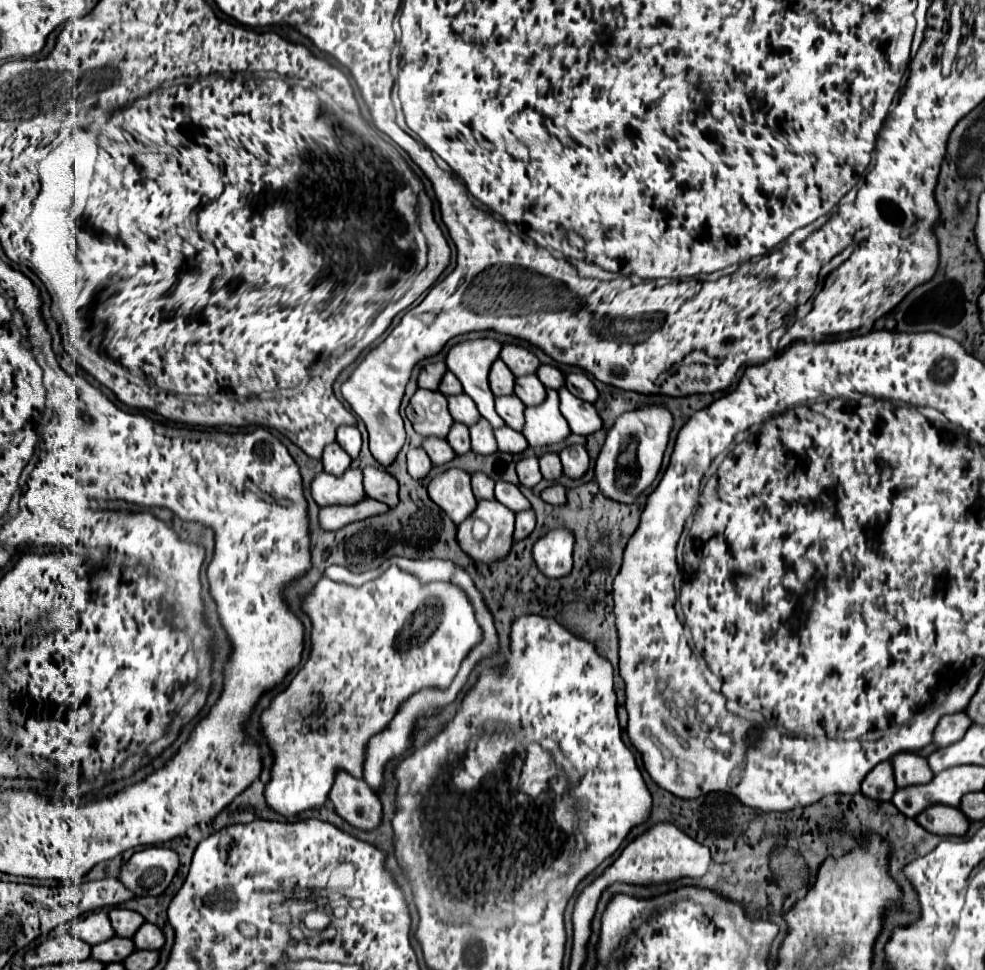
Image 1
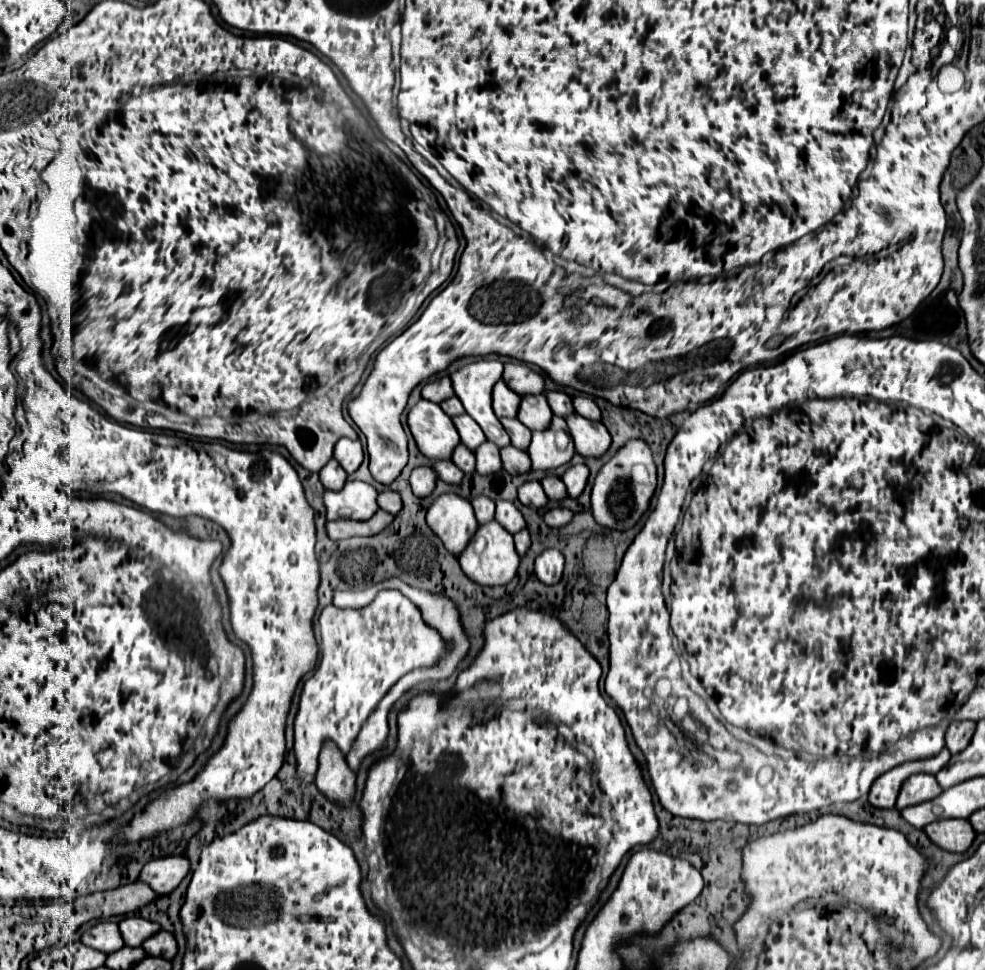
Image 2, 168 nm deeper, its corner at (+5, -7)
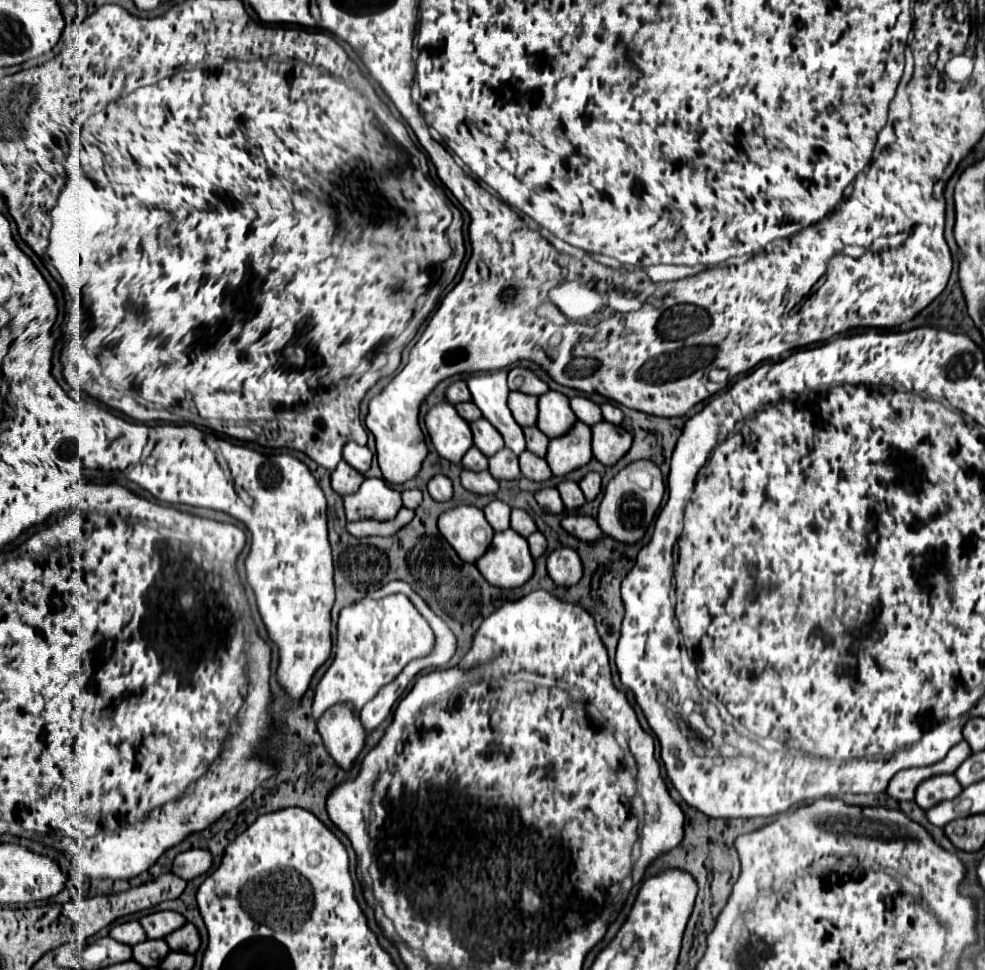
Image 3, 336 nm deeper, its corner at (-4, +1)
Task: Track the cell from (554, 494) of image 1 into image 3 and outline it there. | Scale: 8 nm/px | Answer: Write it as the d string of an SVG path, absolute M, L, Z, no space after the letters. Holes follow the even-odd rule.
M566 514L562 518L562 528L582 542L598 542L602 538L602 530L600 530L598 522L590 516Z

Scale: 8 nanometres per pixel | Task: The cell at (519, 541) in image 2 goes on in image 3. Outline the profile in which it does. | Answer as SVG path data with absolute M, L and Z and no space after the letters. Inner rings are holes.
M534 532L528 538L528 544L530 544L530 552L532 552L534 558L540 558L546 552L546 538L540 532Z

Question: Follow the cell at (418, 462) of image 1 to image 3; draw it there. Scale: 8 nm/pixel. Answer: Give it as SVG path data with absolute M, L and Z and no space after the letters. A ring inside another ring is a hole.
M442 474L434 476L434 478L428 482L428 492L430 492L430 496L432 496L436 502L448 502L448 500L452 500L452 496L454 496L452 482L450 482L446 476L442 476Z

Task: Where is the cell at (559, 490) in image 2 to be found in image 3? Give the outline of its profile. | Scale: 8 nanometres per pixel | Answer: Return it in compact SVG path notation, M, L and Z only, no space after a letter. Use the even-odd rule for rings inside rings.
M562 482L562 484L558 486L558 490L560 490L560 496L562 496L562 500L564 500L566 510L576 510L576 508L584 506L586 498L584 498L584 494L582 494L582 490L578 488L576 482Z

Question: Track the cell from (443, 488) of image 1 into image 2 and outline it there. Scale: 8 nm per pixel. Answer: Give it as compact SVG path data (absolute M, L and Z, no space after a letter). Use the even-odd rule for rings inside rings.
M453 492L441 494L433 500L427 510L427 524L437 532L437 536L441 536L443 544L449 546L449 552L455 556L465 548L479 526L471 502Z

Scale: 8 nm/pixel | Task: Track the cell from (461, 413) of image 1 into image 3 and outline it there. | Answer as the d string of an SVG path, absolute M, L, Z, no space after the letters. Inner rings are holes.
M484 418L476 420L474 424L470 424L470 428L472 428L472 434L474 434L474 446L486 458L494 456L494 452L498 452L500 448L504 448L502 446L502 436L498 436L498 430L490 422L486 422Z

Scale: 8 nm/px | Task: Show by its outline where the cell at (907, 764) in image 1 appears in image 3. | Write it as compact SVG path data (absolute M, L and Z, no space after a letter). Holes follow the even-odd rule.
M952 774L934 776L930 780L924 780L918 786L916 804L922 810L928 810L928 808L934 808L936 804L940 804L944 800L954 800L960 792L962 792L962 786L958 784L958 780Z

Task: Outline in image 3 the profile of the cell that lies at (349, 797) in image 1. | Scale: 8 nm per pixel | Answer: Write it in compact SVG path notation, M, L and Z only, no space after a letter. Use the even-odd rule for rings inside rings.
M336 704L334 708L328 708L318 720L318 732L336 764L350 770L366 738L356 710L350 704Z

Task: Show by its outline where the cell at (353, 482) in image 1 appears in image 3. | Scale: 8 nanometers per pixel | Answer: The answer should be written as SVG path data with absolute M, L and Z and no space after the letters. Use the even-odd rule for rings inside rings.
M366 478L360 490L344 498L344 510L348 522L356 520L392 520L402 508L400 492L390 488L378 478Z

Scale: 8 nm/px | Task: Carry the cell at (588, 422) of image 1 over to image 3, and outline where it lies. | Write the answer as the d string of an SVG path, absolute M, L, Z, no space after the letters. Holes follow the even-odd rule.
M610 422L596 424L592 428L592 452L604 466L614 466L632 446L632 436L622 426Z

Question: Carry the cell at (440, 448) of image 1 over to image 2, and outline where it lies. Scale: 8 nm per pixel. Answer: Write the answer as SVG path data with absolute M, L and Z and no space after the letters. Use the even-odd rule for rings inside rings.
M437 460L433 464L433 470L437 472L437 476L449 484L459 484L463 478L463 472L451 462L451 460Z

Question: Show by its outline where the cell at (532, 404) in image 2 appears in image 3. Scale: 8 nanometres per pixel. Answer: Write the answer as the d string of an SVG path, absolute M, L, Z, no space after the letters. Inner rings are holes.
M554 390L546 392L546 396L540 396L538 408L540 408L538 428L548 438L564 436L578 420L570 408L570 400L564 394Z

